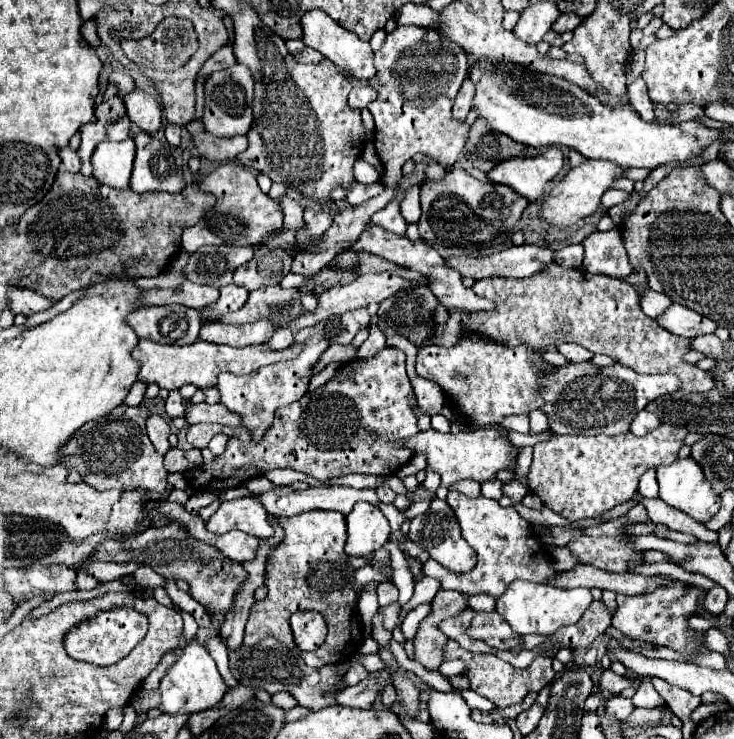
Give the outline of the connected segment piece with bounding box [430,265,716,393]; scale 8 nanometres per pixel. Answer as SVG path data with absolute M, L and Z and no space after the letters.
M554 265L554 269L548 269L546 273L534 273L530 277L524 279L504 279L504 277L490 277L490 279L480 279L476 281L476 293L496 301L496 309L490 313L450 313L450 319L446 323L446 331L444 335L432 337L430 343L440 343L440 345L454 345L460 337L462 331L472 329L472 331L480 331L486 337L490 337L492 341L504 343L504 345L530 345L532 349L548 349L550 345L560 345L560 343L576 343L586 347L592 353L602 353L602 355L610 355L614 359L618 359L618 363L632 367L638 373L674 373L680 377L682 381L682 389L690 391L690 393L706 393L710 391L716 381L712 377L708 377L704 371L700 371L696 365L684 363L683 356L691 350L691 339L682 339L666 329L662 329L658 325L658 321L646 317L640 309L640 301L638 295L634 293L634 289L630 289L630 285L626 285L626 281L618 281L614 277L606 277L606 275L594 275L588 273L586 269L568 269L562 265Z

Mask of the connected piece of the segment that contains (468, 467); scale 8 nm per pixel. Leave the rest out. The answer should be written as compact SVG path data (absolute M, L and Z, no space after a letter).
M490 427L490 429L476 429L476 431L458 431L458 433L438 433L434 429L416 433L414 437L406 439L408 447L414 453L424 453L428 459L428 467L442 477L442 485L436 491L436 497L446 500L448 495L448 485L460 479L474 479L478 483L490 481L496 477L498 471L504 471L510 467L512 459L516 457L516 445L504 435L500 427Z

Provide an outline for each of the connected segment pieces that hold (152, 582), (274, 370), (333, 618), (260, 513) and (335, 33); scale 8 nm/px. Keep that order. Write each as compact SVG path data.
M138 565L138 569L134 571L132 577L134 577L138 587L154 589L154 587L162 587L164 585L164 579L158 573L154 573L154 569L150 569L148 565Z
M348 311L340 317L330 317L326 321L316 323L314 327L300 329L294 337L294 345L300 345L300 353L284 363L274 363L268 367L262 367L254 373L248 375L234 375L234 373L220 373L216 389L220 391L220 403L226 407L250 407L258 411L250 411L250 431L254 433L254 439L262 437L266 429L270 427L270 421L274 419L274 411L282 405L290 405L298 401L306 391L308 391L308 381L314 375L314 369L322 357L322 353L332 345L332 343L352 343L354 335L358 333L360 327L368 325L370 315L368 313L358 313L358 311Z
M314 509L294 517L276 517L276 521L284 529L284 539L268 555L268 595L262 601L254 601L242 645L248 649L266 637L276 637L292 651L298 651L290 633L288 617L292 609L312 609L320 611L328 623L328 637L316 651L322 665L346 663L361 646L358 635L361 635L361 643L363 639L356 609L360 591L352 589L354 567L346 563L348 555L344 553L346 517L338 511Z
M244 497L234 501L222 501L218 511L208 519L206 529L212 533L226 533L230 529L240 529L260 539L268 539L274 535L274 529L268 521L266 509L258 505L258 501Z
M314 9L310 13L306 13L302 17L302 41L306 47L312 47L316 51L320 51L326 59L330 59L336 67L340 67L350 79L358 79L358 81L368 81L376 75L376 67L374 67L374 51L370 49L370 45L366 41L360 41L358 37L354 37L352 31L338 27L336 21L332 21L326 13L322 13L320 9Z

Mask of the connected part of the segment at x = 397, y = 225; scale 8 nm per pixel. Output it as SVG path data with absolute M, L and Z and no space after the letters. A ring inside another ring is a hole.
M396 197L390 205L386 205L386 209L374 213L372 219L370 219L370 223L368 223L368 229L370 227L382 227L384 231L390 231L390 233L396 233L396 235L402 237L406 233L406 223L400 217L398 201L402 201L402 199Z

